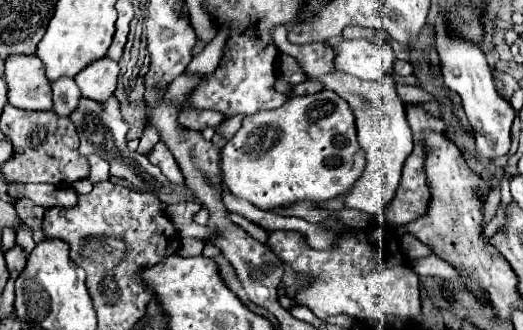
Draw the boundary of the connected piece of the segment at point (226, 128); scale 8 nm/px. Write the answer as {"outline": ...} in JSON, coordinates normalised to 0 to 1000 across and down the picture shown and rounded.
{"outline":[[[449,352],[449,358],[426,364],[426,370],[411,388],[411,400],[415,400],[415,406],[423,406],[423,412],[426,412],[426,424],[434,430],[434,424],[438,424],[453,394],[457,394],[461,370],[465,370],[465,352]]]}

